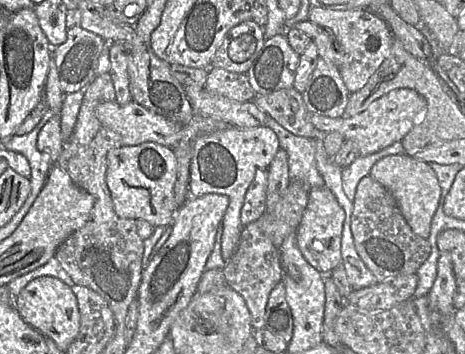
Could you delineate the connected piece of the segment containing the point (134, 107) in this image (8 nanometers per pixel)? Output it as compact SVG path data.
M134 100L124 105L116 101L103 102L95 113L104 126L120 135L125 146L156 142L174 148L181 138L182 128L178 124Z

